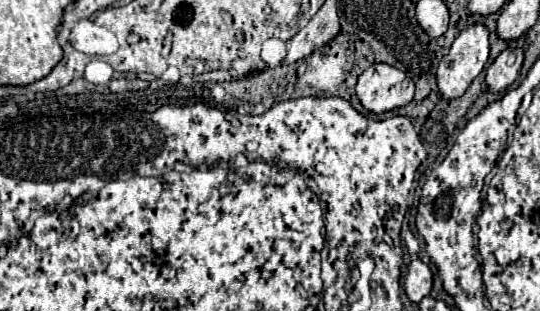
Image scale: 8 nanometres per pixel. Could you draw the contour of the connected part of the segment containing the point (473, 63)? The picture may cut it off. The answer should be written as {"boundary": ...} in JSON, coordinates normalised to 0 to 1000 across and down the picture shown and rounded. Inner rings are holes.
{"boundary":[[[891,84],[861,90],[817,186],[809,219],[809,283],[820,322],[861,302],[876,251],[894,225],[906,186],[906,109]]]}

